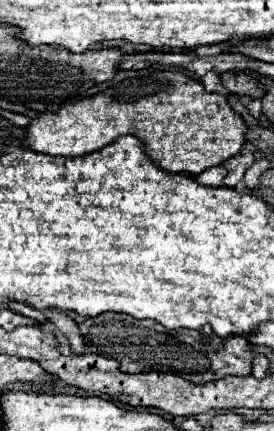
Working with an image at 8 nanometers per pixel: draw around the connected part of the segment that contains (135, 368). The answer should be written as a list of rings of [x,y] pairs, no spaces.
[[[103,312],[95,318],[87,318],[79,324],[85,346],[91,354],[103,354],[115,358],[119,368],[127,374],[137,372],[171,372],[189,382],[209,382],[223,376],[247,376],[251,370],[251,344],[241,336],[221,338],[213,330],[167,330],[155,320],[137,320],[127,314]]]

